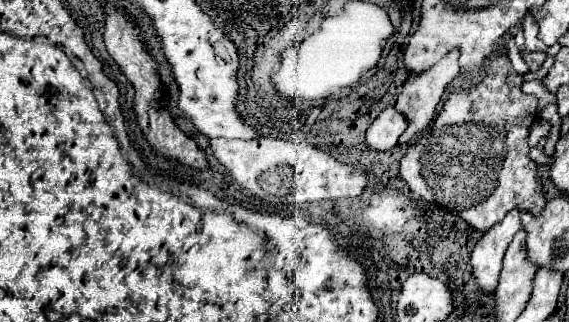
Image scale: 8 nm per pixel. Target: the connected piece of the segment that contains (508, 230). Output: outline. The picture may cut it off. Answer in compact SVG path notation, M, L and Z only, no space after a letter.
M510 210L498 226L494 226L476 242L472 256L470 256L470 264L472 264L476 284L482 288L486 296L494 292L498 284L498 274L502 268L504 252L520 228L522 228L520 212Z

